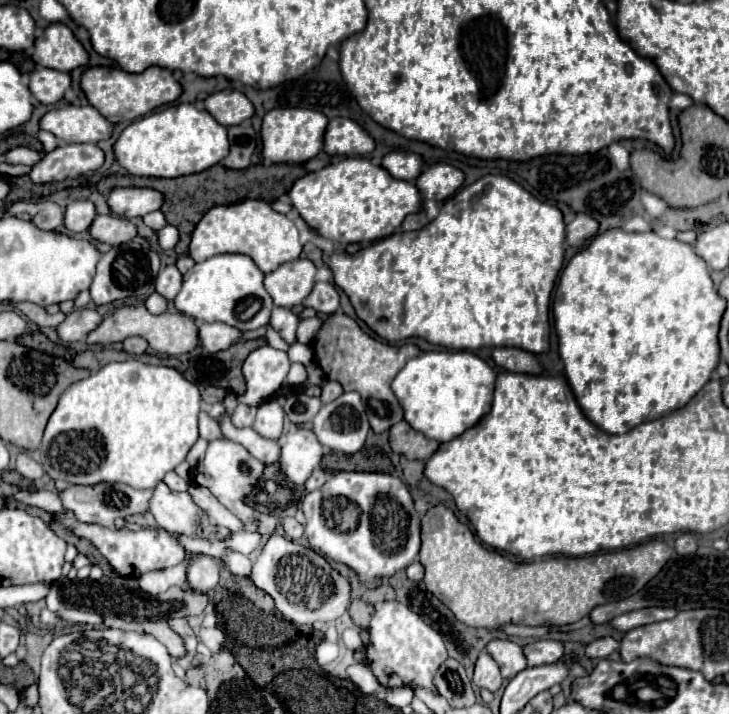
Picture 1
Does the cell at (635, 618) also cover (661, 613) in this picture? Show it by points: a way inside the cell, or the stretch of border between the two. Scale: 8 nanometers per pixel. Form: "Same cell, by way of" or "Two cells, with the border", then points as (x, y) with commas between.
Same cell, by way of (648, 614)

